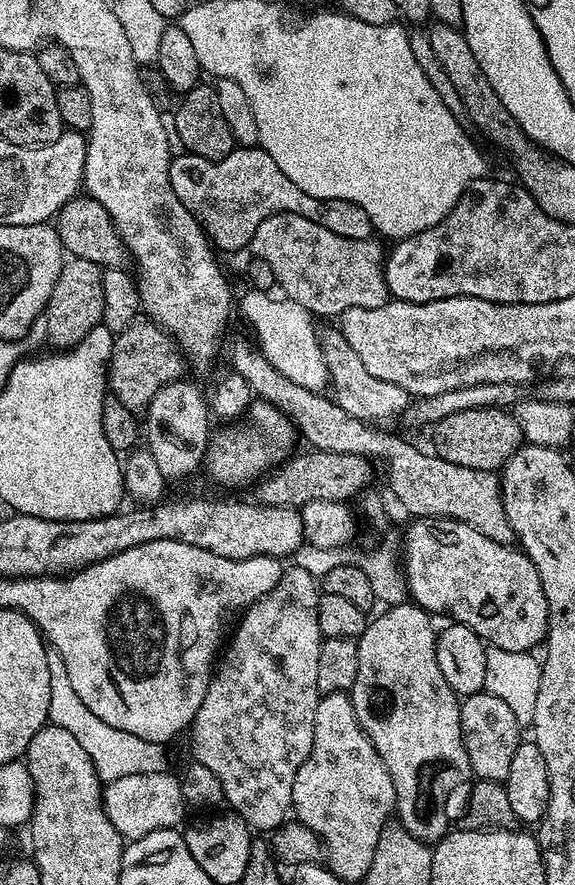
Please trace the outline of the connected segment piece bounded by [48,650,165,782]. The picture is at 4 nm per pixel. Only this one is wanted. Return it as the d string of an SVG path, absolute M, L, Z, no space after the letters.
M54 650L48 653L48 665L50 666L49 721L62 726L62 730L68 731L80 743L82 750L90 754L90 762L94 762L96 773L101 781L126 778L126 774L159 772L165 767L165 749L161 745L146 742L142 738L134 738L134 734L126 734L126 730L114 730L114 726L106 726L106 722L102 722L98 714L90 712L86 702L78 698L78 693L75 692L69 676L66 675L66 666L62 666L62 658Z

